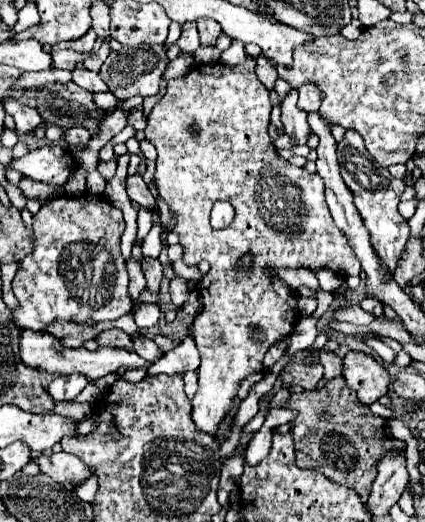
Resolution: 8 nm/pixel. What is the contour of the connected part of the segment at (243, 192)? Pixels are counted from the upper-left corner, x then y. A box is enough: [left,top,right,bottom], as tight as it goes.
[145,59,361,437]

